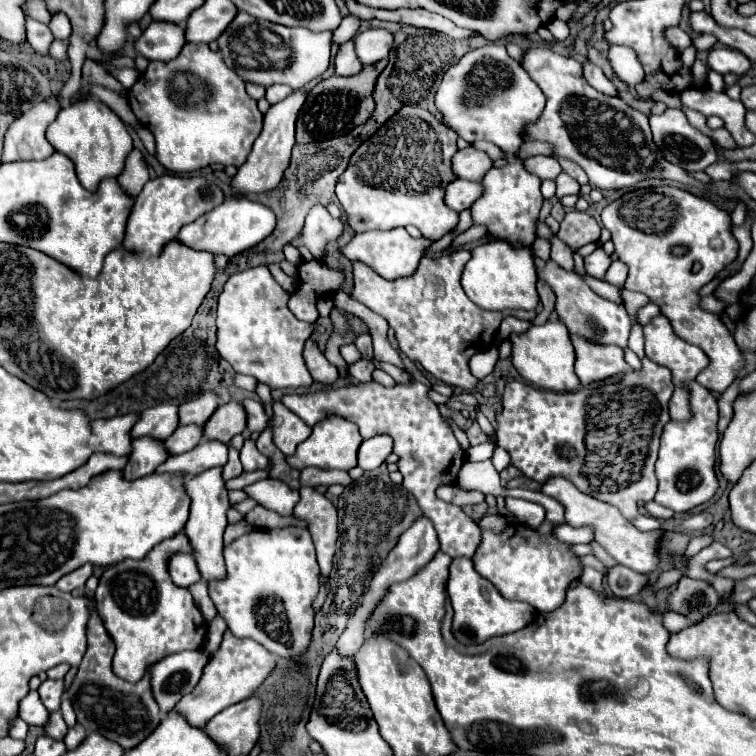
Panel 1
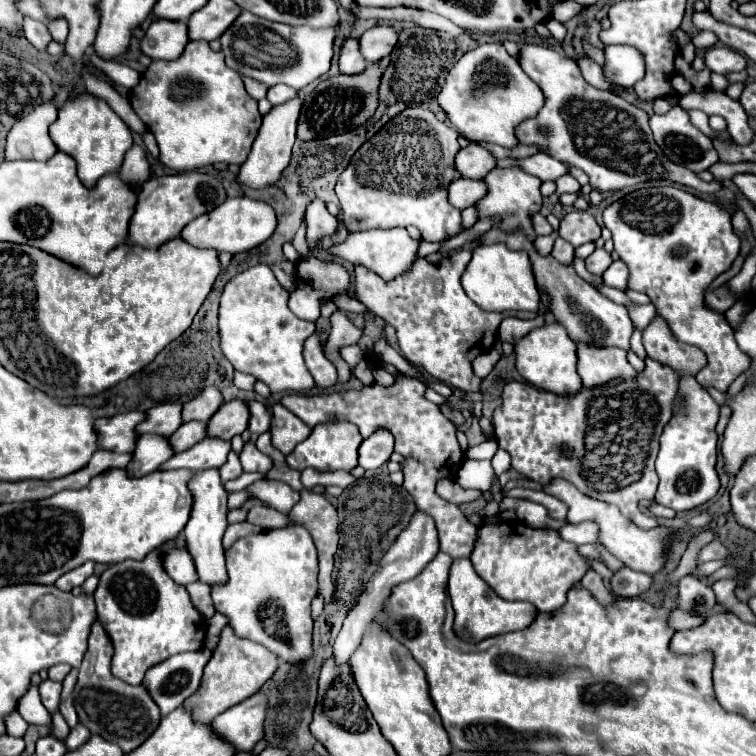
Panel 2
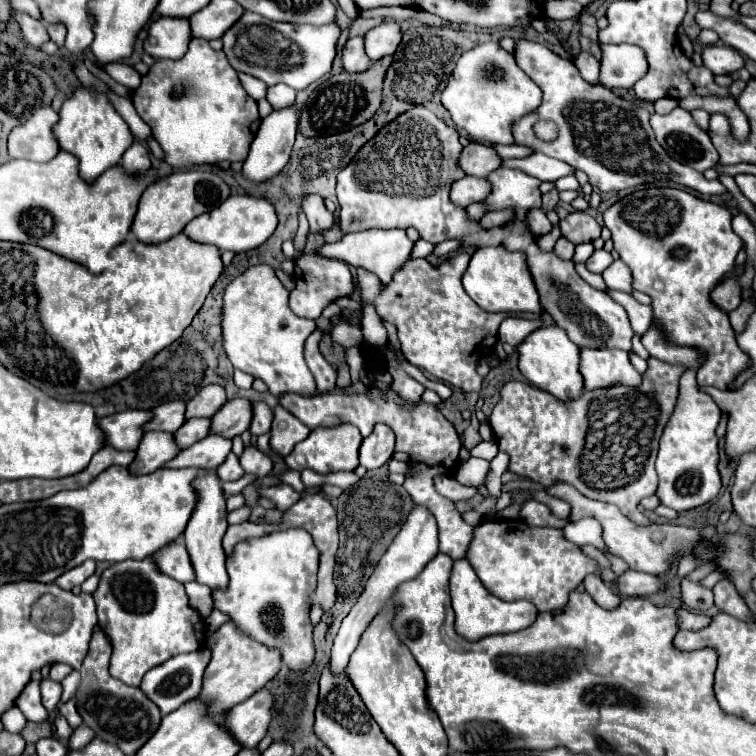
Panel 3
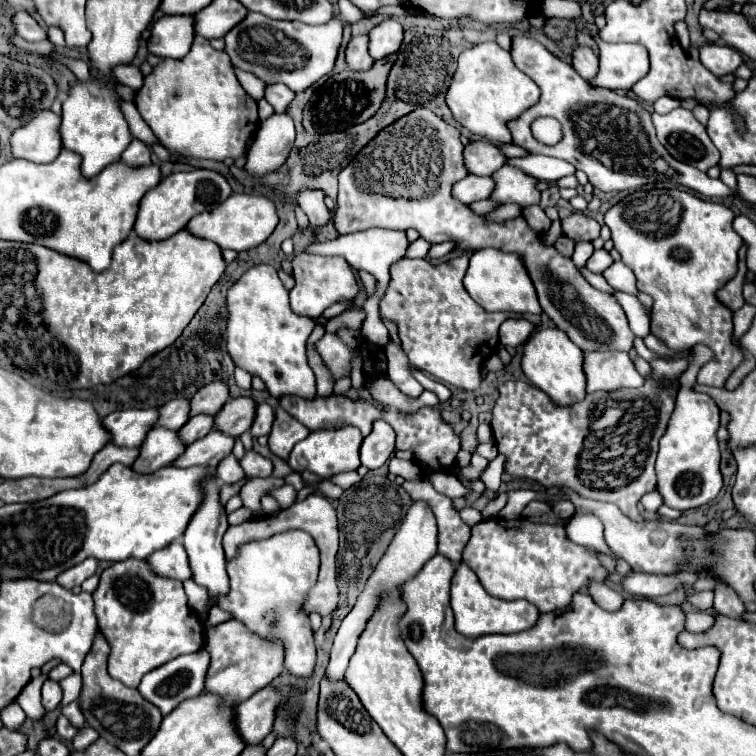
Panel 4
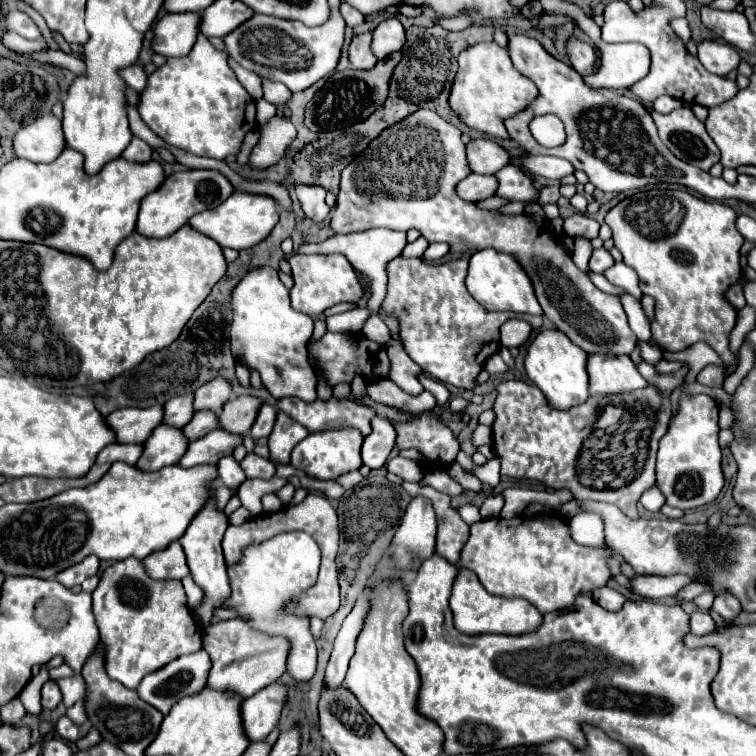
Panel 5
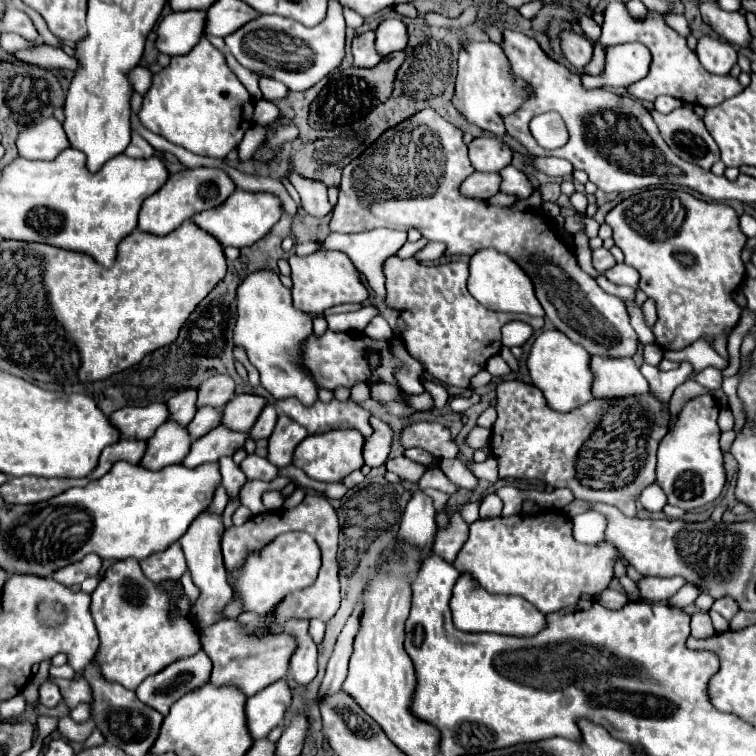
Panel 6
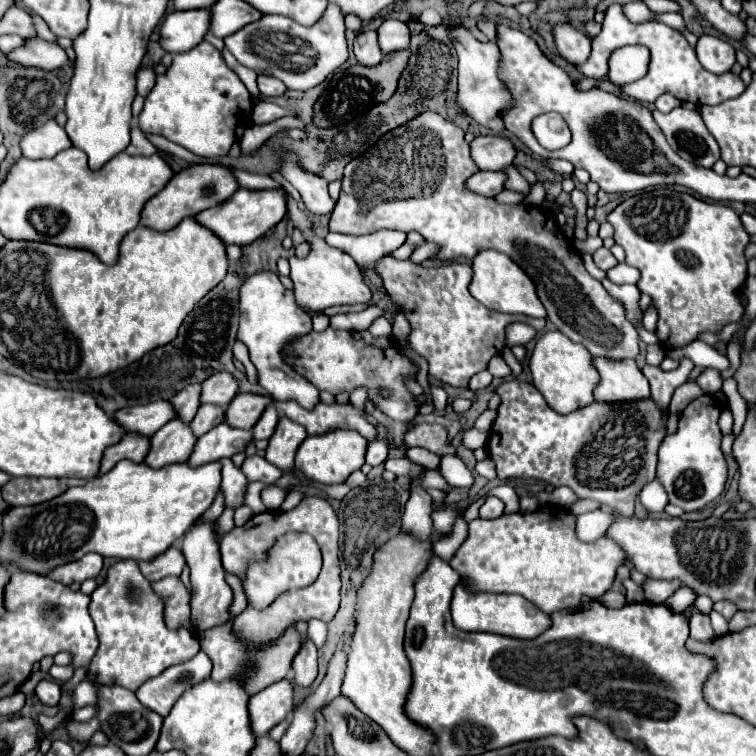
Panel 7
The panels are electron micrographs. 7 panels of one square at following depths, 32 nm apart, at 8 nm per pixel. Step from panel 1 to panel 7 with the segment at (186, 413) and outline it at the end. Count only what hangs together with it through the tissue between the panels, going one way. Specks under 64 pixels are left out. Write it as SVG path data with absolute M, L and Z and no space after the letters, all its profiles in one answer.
M216 372L202 384L202 404L218 404L226 408L230 400L238 394L238 382L230 372Z

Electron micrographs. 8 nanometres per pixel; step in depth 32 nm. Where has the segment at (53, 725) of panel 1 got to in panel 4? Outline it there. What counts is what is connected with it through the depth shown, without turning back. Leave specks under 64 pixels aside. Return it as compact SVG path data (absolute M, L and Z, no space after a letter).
M60 716L60 718L58 718L58 722L56 722L56 734L58 734L62 740L66 740L66 742L74 740L76 732L78 732L78 728L74 728L66 716Z

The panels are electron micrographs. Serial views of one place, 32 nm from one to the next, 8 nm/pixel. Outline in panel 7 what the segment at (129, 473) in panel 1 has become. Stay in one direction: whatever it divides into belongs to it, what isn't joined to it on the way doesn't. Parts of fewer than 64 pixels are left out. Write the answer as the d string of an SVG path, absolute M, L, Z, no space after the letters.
M180 418L170 420L152 436L152 448L146 456L146 464L162 468L174 462L186 462L196 444L196 436Z

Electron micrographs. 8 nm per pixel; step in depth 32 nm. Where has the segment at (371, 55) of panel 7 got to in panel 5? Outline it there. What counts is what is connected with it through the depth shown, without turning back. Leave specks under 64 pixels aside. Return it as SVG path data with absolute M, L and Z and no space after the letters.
M364 32L364 34L354 36L354 40L350 44L352 68L368 70L368 68L372 68L378 62L378 58L372 54L370 44L372 44L372 32Z

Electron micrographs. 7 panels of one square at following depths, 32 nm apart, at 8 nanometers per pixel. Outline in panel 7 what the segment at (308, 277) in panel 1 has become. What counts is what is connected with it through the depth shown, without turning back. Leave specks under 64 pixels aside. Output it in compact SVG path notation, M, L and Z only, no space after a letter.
M288 198L288 216L294 220L294 224L302 230L306 242L310 244L310 254L300 260L296 256L290 258L290 278L294 282L294 294L296 294L296 302L300 308L304 310L312 310L312 312L322 312L328 306L336 306L336 304L358 304L358 302L370 302L372 298L372 288L364 282L364 276L360 272L360 268L354 264L352 256L348 256L346 252L332 248L324 242L324 238L316 236L312 230L312 222L306 216L306 212L302 212L296 206L294 198Z

